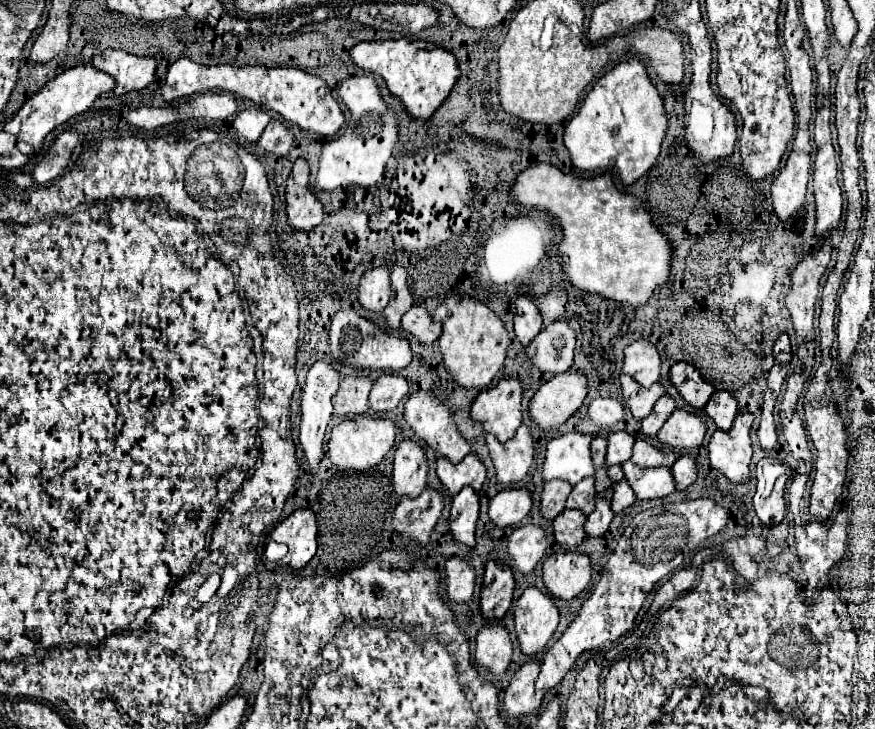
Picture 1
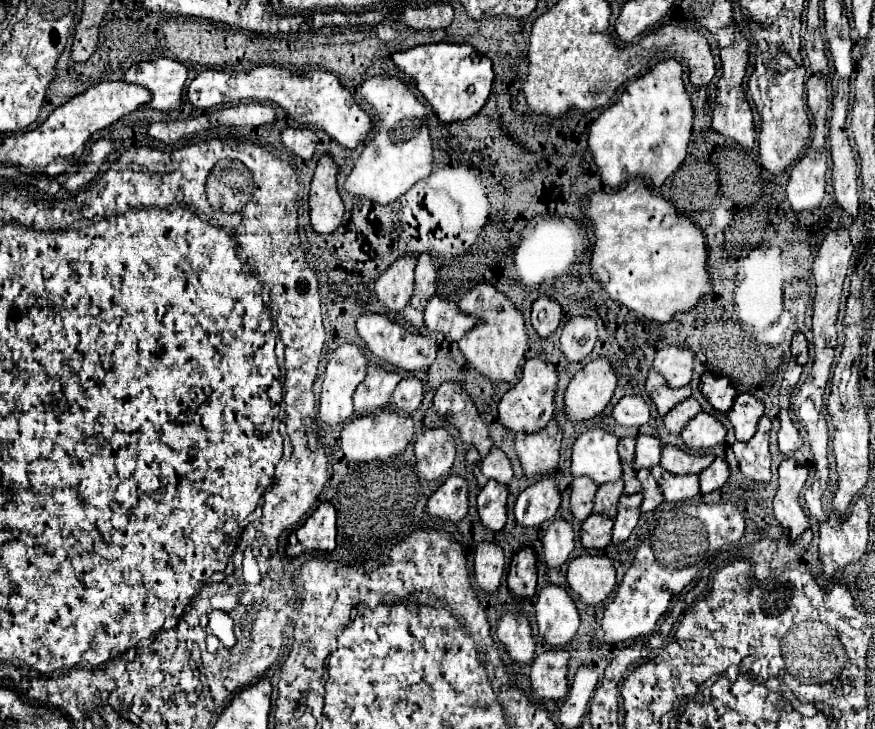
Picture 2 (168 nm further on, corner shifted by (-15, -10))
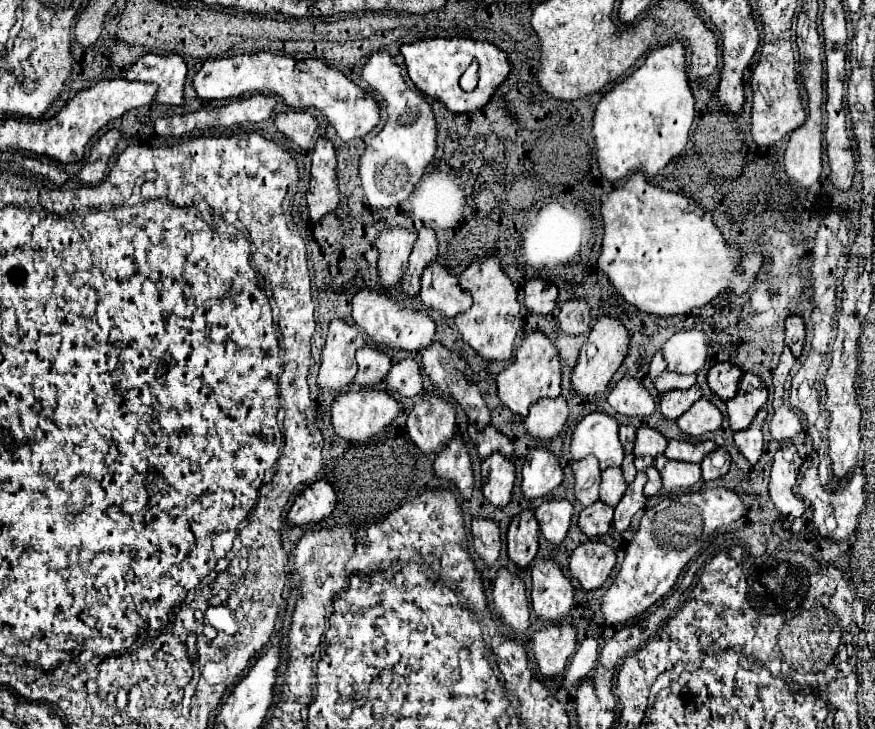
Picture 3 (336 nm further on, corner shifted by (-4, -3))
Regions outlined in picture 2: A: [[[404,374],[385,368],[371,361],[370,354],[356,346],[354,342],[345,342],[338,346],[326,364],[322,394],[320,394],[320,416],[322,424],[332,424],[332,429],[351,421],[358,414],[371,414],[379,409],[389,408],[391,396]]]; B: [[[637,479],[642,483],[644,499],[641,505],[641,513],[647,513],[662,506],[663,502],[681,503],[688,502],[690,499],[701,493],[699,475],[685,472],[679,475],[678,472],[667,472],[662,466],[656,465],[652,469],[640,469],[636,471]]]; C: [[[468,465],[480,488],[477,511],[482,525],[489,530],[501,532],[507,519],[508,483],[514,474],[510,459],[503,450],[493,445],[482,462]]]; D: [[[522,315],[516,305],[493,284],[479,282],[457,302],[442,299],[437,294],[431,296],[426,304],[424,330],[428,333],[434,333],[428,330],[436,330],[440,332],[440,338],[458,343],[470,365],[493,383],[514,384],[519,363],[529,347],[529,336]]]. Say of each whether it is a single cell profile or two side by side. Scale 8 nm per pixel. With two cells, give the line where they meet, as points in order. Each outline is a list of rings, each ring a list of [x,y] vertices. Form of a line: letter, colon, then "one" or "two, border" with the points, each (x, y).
A: two, border (370, 360), (366, 367), (366, 374), (354, 390), (352, 396), (352, 404), (356, 414)
B: two, border (651, 469), (651, 476), (659, 485), (665, 500)
C: two, border (507, 485), (496, 479), (490, 479), (480, 489)
D: two, border (457, 301), (458, 307), (462, 311), (475, 316), (481, 321), (474, 325), (458, 342)

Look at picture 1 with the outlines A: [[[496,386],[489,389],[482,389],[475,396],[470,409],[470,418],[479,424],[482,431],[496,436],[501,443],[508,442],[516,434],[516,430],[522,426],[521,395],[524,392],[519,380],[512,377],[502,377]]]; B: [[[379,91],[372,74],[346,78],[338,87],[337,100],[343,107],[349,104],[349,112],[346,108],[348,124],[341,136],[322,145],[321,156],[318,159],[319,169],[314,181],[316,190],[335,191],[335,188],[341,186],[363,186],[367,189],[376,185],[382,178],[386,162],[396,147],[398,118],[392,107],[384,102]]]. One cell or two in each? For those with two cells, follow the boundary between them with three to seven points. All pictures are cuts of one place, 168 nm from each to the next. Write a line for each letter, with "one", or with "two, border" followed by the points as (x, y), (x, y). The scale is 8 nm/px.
A: one
B: one

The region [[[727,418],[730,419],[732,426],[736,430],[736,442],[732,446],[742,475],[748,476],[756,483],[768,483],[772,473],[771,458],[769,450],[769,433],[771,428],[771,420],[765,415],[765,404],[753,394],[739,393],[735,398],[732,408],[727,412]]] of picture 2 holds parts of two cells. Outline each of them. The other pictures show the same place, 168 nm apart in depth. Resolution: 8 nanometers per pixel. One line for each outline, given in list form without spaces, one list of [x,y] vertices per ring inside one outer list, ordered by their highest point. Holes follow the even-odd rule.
[[[748,392],[739,393],[732,408],[727,412],[727,418],[736,430],[736,440],[741,442],[751,440],[763,415],[765,415],[765,404],[758,397]]]
[[[763,415],[759,420],[758,429],[754,437],[747,442],[736,441],[732,446],[742,475],[748,476],[756,483],[768,483],[772,473],[769,450],[769,433],[771,420],[768,415]]]

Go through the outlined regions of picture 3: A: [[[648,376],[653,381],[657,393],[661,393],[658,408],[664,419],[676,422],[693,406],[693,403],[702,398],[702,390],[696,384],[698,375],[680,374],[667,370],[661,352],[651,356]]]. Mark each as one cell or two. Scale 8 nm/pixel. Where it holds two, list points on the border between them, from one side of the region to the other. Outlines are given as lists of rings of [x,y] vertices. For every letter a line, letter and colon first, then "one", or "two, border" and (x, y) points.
A: two, border (695, 384), (686, 389), (666, 390), (661, 394)

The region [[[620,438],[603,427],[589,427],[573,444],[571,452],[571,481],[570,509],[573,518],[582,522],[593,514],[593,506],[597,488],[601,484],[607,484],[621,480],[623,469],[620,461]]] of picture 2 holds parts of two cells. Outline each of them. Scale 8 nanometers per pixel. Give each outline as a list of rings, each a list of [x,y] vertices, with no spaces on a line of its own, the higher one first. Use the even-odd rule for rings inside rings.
[[[589,427],[573,444],[571,474],[588,476],[597,484],[621,480],[620,438],[603,427]]]
[[[588,476],[575,478],[571,481],[570,509],[573,518],[582,522],[593,514],[595,495],[599,484]]]

